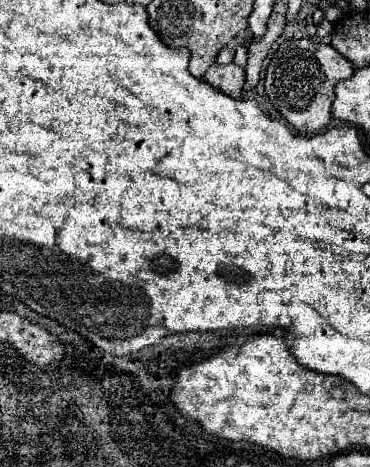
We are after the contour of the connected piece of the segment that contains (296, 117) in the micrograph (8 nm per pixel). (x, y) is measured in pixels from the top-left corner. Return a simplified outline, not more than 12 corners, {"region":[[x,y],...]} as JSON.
{"region":[[284,40],[266,94],[302,134],[332,120],[354,72],[330,44]]}

